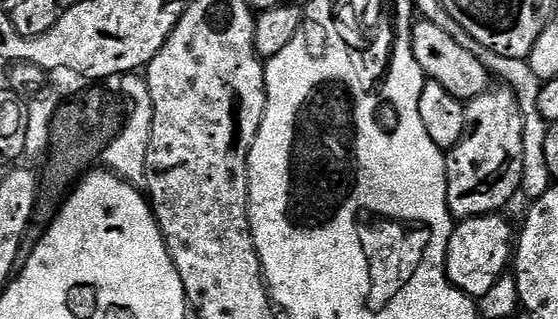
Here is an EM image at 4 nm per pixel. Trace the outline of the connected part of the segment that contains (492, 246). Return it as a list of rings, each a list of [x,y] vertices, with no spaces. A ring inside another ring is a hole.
[[[502,213],[486,214],[480,218],[465,218],[456,225],[449,240],[447,253],[447,275],[449,280],[470,298],[476,300],[485,296],[497,280],[508,273],[513,262],[513,247],[517,241],[516,231],[511,231]]]

